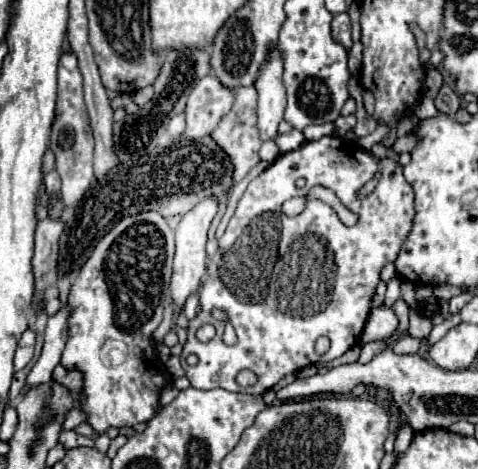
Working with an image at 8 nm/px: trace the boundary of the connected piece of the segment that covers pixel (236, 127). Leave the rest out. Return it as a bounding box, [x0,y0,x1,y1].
[212,86,260,182]

